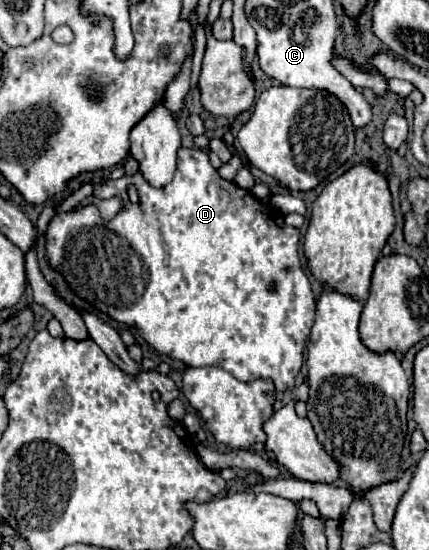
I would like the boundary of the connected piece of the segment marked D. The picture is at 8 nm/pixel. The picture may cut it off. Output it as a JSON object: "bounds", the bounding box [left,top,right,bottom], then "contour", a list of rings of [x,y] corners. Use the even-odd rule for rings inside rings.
{"bounds":[47,148,315,392],"contour":[[[181,148],[179,156],[177,156],[177,172],[171,184],[167,184],[165,188],[153,188],[149,186],[141,174],[133,174],[133,176],[123,176],[119,180],[111,180],[103,186],[95,186],[95,196],[107,200],[113,196],[121,196],[125,202],[123,212],[119,212],[113,220],[105,222],[99,214],[97,206],[85,206],[83,210],[77,212],[65,212],[65,214],[57,214],[49,228],[47,228],[47,258],[51,262],[51,266],[59,272],[65,274],[69,286],[91,304],[91,308],[95,312],[103,312],[111,318],[115,318],[117,322],[135,326],[139,330],[139,334],[143,336],[145,342],[149,342],[155,350],[159,350],[161,354],[173,356],[181,362],[185,362],[187,366],[219,366],[227,372],[231,372],[235,378],[249,382],[249,380],[257,380],[257,378],[271,378],[275,382],[277,392],[283,392],[287,388],[293,386],[295,376],[299,374],[301,366],[303,366],[303,352],[307,346],[307,338],[309,338],[309,330],[313,326],[315,320],[315,296],[311,290],[311,282],[301,266],[301,258],[299,258],[299,230],[293,226],[287,226],[283,222],[283,214],[279,210],[273,208],[271,214],[271,206],[259,202],[249,190],[239,188],[235,182],[223,180],[217,170],[209,164],[209,156],[205,150],[199,148]],[[127,184],[135,184],[137,192],[139,192],[139,204],[131,204],[127,198]],[[275,284],[275,292],[269,290],[269,286]]]}

